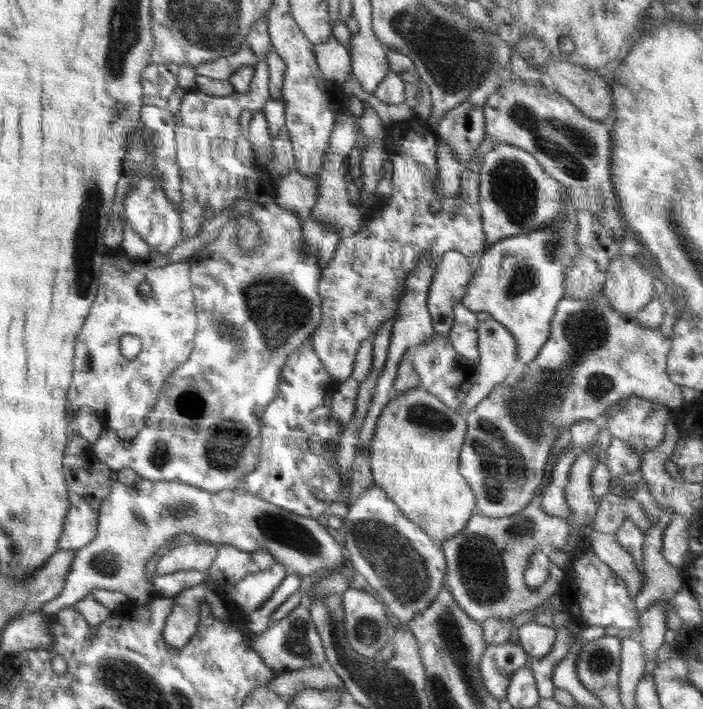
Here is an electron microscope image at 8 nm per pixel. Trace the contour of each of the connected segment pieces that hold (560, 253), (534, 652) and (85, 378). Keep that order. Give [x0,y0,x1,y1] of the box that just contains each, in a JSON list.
[[461,186,581,365],[518,621,556,660],[67,252,197,442]]

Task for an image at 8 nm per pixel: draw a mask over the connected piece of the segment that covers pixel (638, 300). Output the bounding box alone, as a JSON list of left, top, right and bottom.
[603,253,654,317]

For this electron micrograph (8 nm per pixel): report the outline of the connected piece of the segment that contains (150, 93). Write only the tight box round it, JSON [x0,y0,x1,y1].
[141,62,179,109]

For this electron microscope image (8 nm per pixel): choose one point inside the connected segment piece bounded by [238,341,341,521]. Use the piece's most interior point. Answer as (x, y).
(289, 475)

